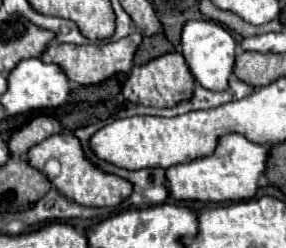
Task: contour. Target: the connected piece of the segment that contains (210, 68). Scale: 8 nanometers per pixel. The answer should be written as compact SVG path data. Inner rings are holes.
M191 20L183 26L181 52L189 64L195 80L203 88L209 88L215 92L227 90L229 76L233 74L233 66L235 66L235 50L237 50L237 42L231 36L231 32L213 20Z

